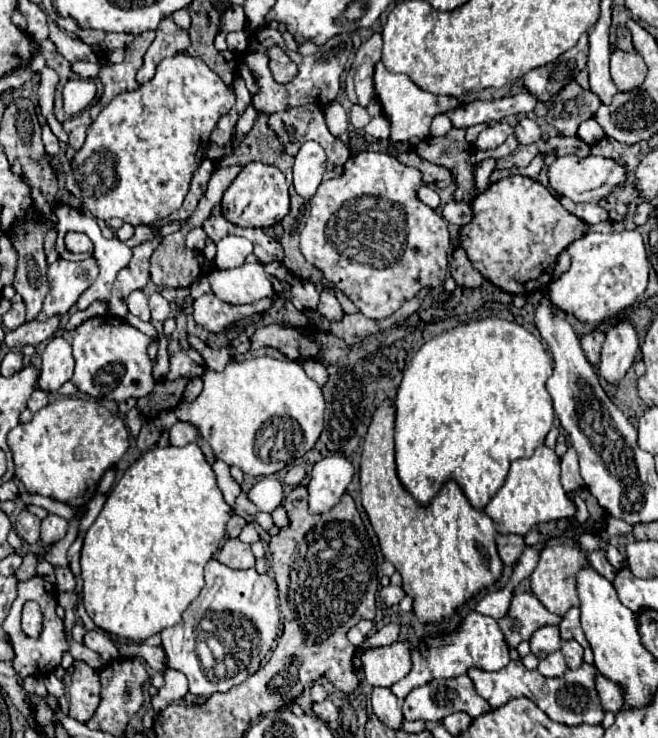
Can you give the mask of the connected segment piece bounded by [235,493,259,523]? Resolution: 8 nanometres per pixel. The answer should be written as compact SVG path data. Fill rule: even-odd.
M243 493L243 495L239 495L239 499L237 499L237 505L235 505L235 511L245 519L245 521L255 521L255 517L257 517L257 507L253 507L253 503L249 503L249 499L247 499L247 495Z

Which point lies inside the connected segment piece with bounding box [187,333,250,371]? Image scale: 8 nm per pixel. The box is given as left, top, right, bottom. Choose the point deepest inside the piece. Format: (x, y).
(216, 359)

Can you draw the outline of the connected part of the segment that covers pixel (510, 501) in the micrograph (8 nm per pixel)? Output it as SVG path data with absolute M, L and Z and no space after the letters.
M541 445L531 457L517 459L511 463L509 475L497 495L483 509L495 523L499 533L517 533L525 535L537 523L571 519L575 515L575 505L567 497L559 481L559 457L547 445Z

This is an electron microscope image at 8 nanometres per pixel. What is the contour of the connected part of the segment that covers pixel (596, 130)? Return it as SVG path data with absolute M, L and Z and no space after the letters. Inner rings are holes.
M587 119L585 123L581 123L581 125L579 125L577 137L579 137L579 139L583 139L585 143L589 143L589 145L595 145L597 141L601 141L601 139L605 137L605 133L603 133L601 125L599 125L595 119Z

